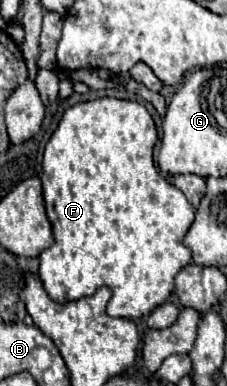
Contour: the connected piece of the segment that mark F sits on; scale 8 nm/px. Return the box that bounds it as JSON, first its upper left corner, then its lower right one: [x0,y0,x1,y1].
[38,96,194,318]

